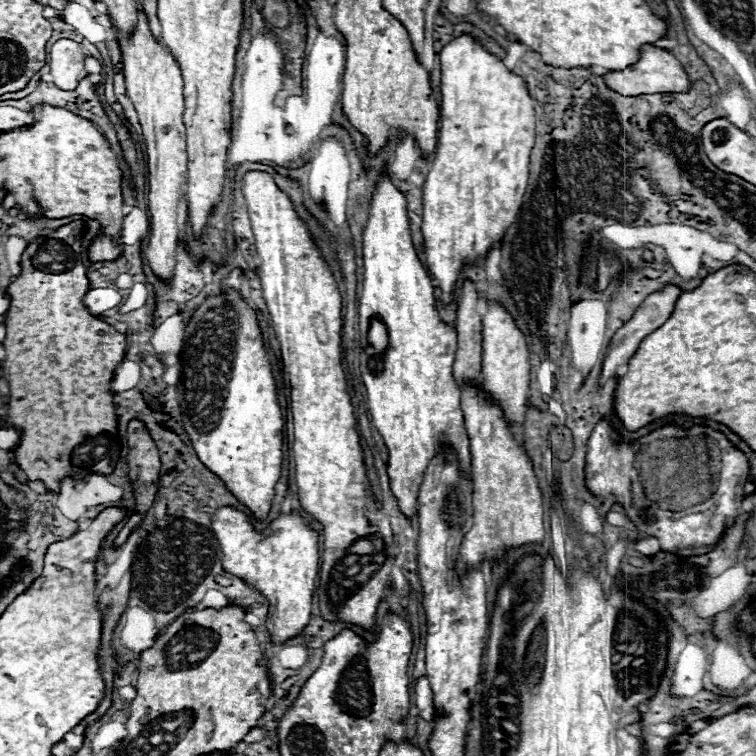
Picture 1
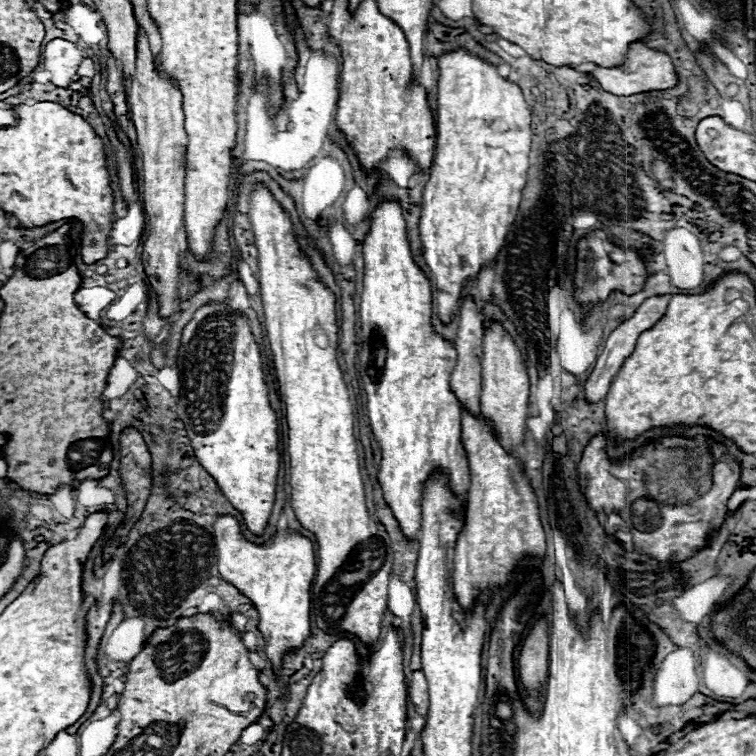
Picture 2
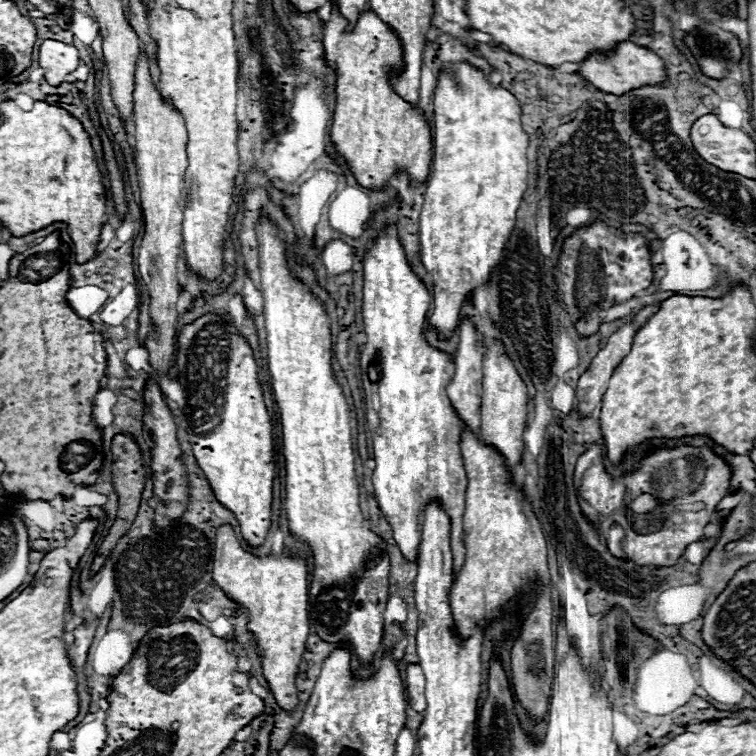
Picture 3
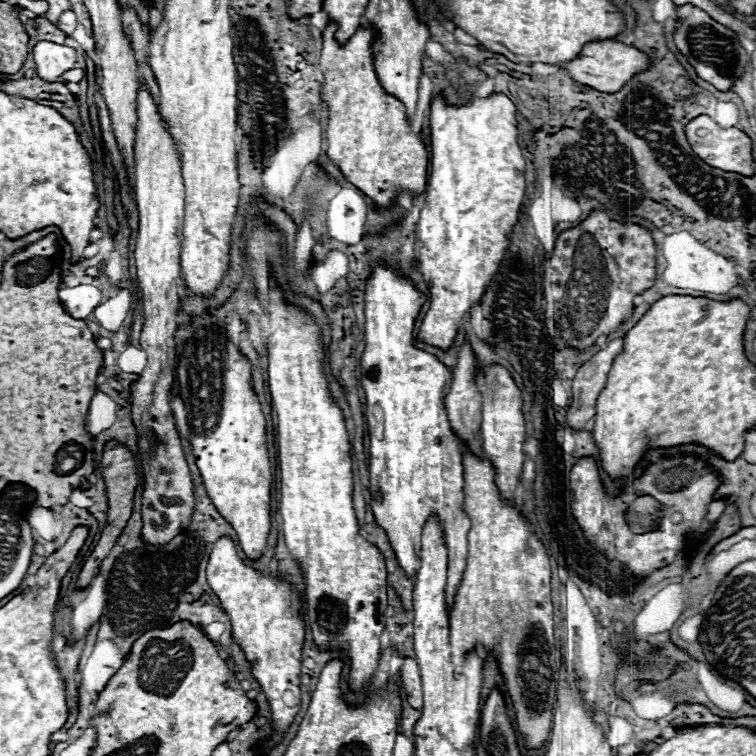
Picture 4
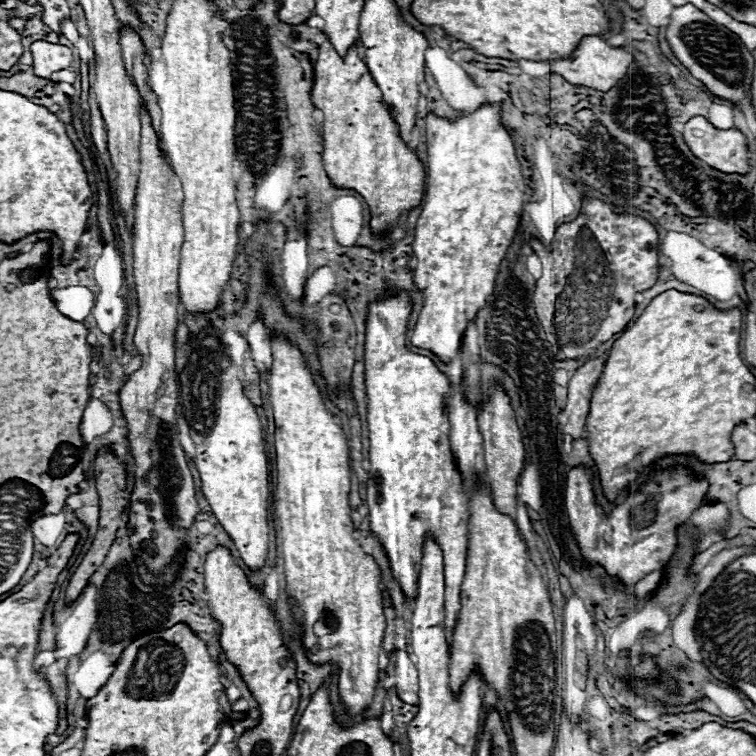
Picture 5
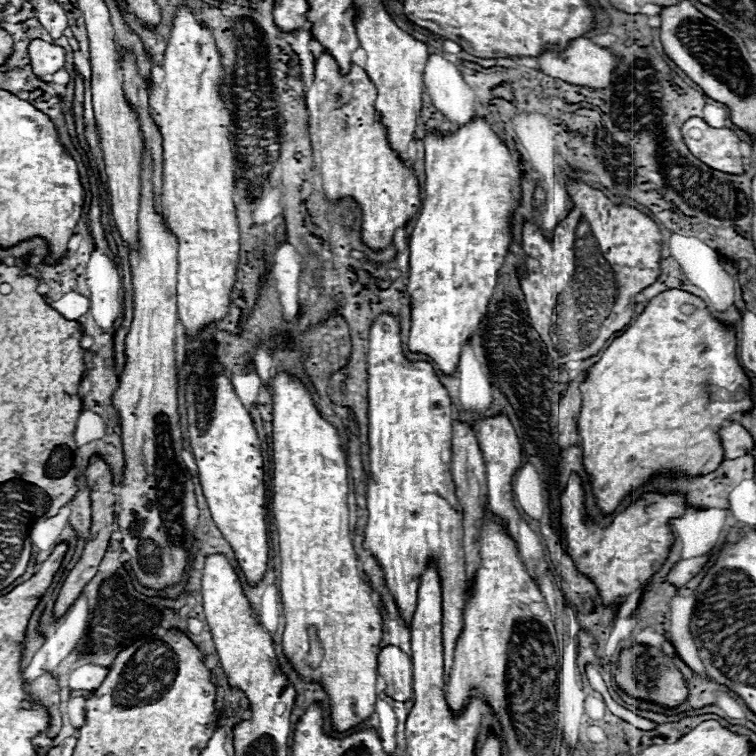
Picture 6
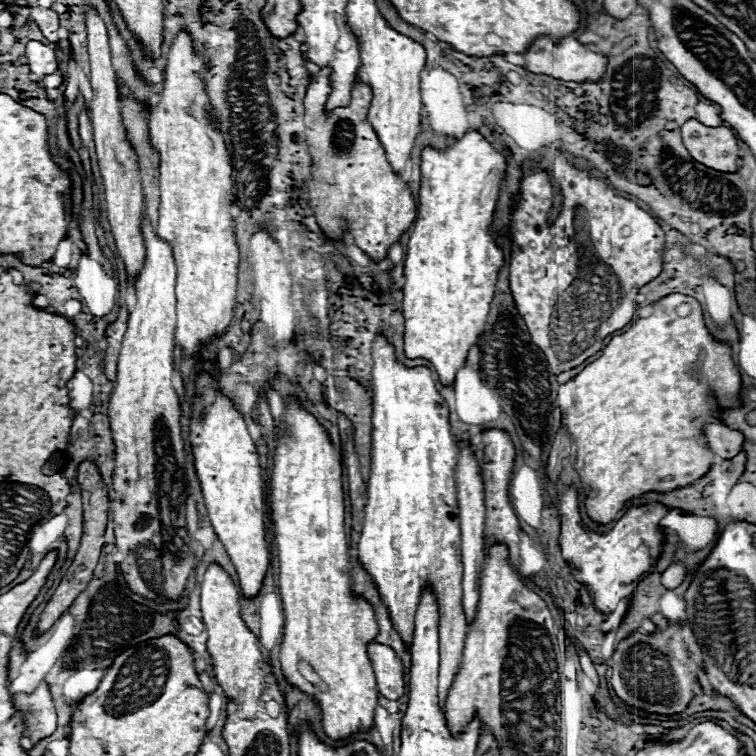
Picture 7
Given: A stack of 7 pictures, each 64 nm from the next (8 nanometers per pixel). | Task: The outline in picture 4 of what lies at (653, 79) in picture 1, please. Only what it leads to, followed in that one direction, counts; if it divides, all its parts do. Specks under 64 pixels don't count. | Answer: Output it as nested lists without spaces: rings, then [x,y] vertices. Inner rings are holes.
[[[600,40],[600,42],[584,44],[578,58],[566,62],[562,66],[562,70],[574,82],[582,82],[582,84],[586,84],[598,92],[614,92],[614,90],[620,90],[636,72],[640,72],[646,66],[648,66],[648,58],[642,52],[638,52],[636,48],[614,42],[614,40]]]

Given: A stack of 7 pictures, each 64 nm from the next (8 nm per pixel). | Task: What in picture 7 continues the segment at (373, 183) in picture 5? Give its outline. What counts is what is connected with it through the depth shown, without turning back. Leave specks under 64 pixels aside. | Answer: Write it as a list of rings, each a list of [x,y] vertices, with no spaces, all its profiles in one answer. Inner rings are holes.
[[[330,68],[318,72],[304,98],[304,136],[312,158],[310,176],[314,178],[306,180],[308,204],[328,240],[346,240],[350,236],[364,254],[374,262],[380,262],[412,226],[416,218],[416,202],[408,186],[392,172],[384,148],[366,120],[368,104],[372,100],[370,86],[356,84],[348,106],[324,114],[324,104],[330,94],[328,74]]]

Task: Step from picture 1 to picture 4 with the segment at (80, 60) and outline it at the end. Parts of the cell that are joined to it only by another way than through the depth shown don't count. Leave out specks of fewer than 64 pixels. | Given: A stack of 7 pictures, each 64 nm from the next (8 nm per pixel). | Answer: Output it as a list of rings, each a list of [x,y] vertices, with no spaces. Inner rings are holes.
[[[42,40],[32,48],[36,74],[46,82],[56,82],[62,72],[72,70],[76,64],[76,50],[64,44]]]

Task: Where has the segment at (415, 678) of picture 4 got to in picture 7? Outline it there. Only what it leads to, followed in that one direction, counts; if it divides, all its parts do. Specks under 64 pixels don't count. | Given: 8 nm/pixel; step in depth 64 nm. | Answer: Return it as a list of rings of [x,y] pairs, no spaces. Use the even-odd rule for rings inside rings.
[[[370,642],[366,646],[366,654],[372,662],[378,692],[388,700],[398,700],[404,694],[404,674],[402,674],[402,660],[396,658],[390,646]]]

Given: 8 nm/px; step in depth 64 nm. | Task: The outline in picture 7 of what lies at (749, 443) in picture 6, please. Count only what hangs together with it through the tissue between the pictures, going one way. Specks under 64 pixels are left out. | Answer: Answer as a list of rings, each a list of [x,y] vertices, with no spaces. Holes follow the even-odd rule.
[[[706,424],[702,428],[708,448],[720,458],[732,458],[734,454],[742,452],[744,436],[738,430],[730,430],[724,424]]]

